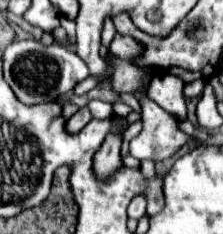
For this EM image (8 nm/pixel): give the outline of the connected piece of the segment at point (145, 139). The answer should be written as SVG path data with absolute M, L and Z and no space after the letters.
M144 99L142 103L142 119L144 119L142 133L130 141L132 157L166 161L182 145L186 145L188 135L180 131L178 121L172 119L172 115L168 115L156 103L150 103L150 99Z

